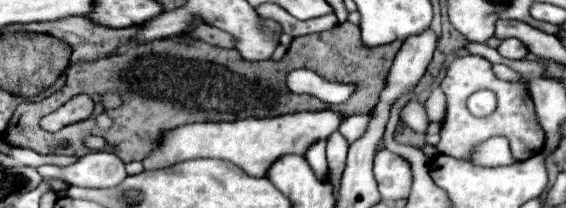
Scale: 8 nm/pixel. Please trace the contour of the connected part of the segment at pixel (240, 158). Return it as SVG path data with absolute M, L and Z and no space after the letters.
M297 112L275 118L245 118L235 122L203 122L203 124L185 124L173 132L161 136L161 144L143 160L145 170L167 168L183 160L193 158L219 158L237 164L249 176L265 176L273 160L285 154L305 154L307 146L319 138L329 138L343 120L337 112Z

